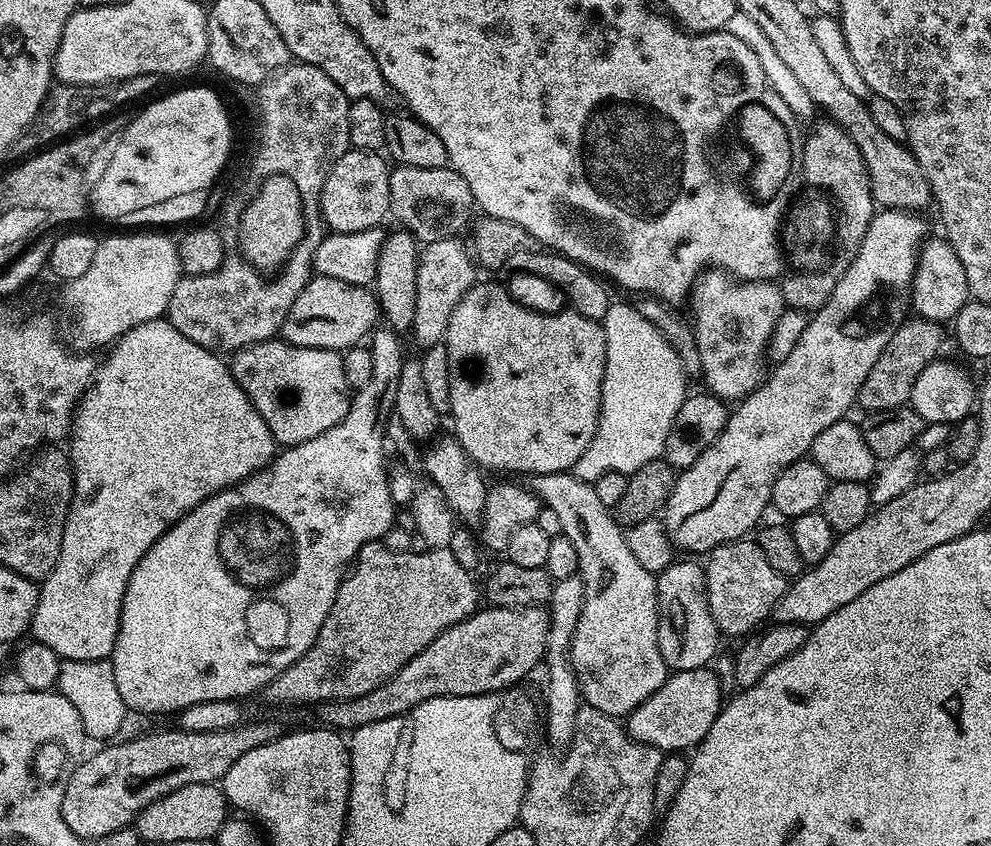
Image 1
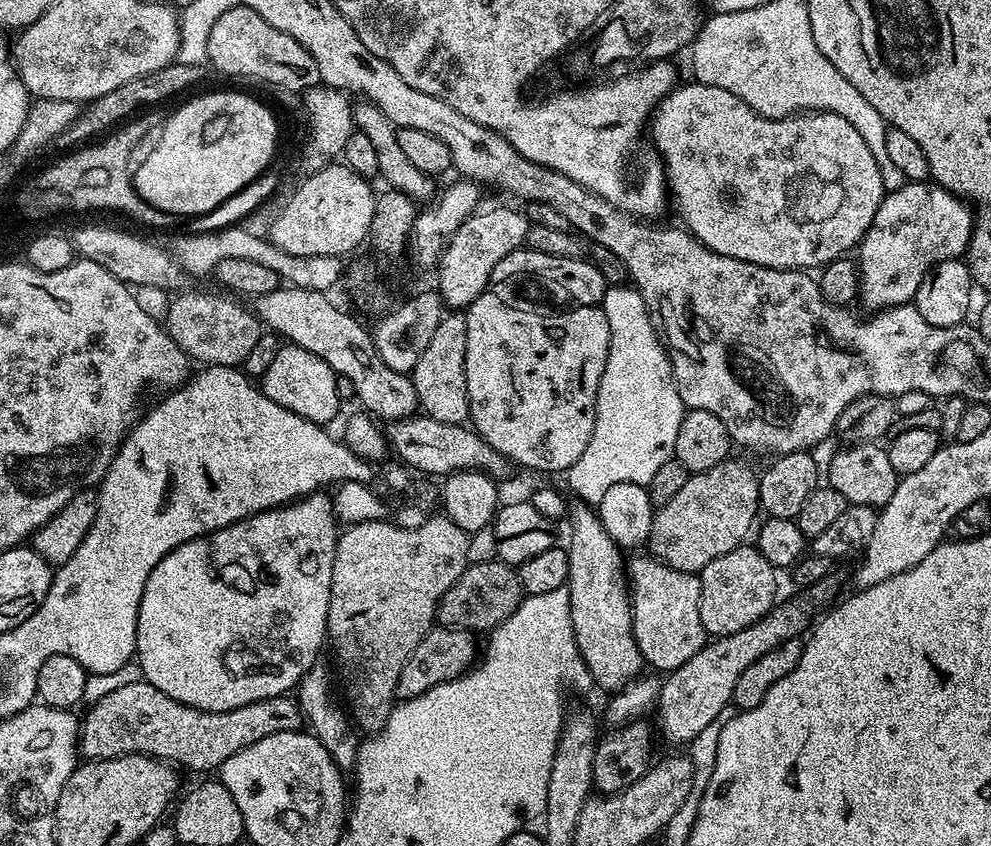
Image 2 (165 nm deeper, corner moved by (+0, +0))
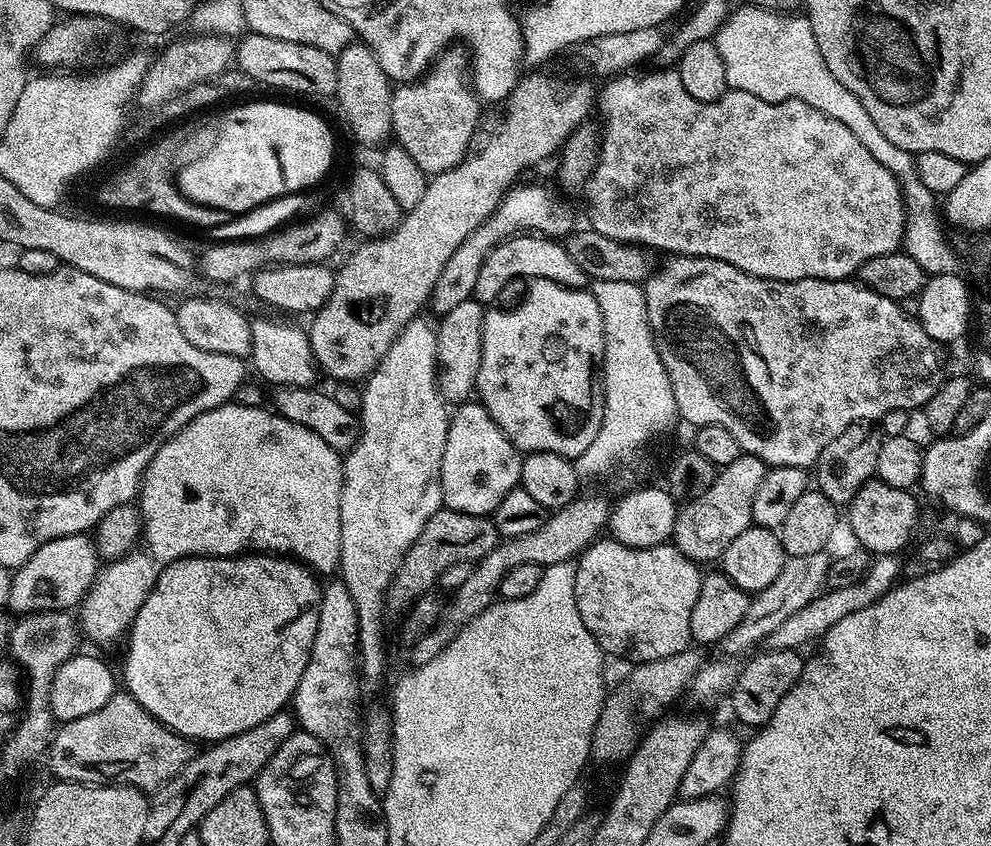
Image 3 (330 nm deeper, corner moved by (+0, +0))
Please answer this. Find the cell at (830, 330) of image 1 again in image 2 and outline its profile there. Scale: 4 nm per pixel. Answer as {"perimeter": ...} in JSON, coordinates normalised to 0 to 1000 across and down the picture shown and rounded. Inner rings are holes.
{"perimeter":[[[913,215],[909,222],[893,230],[892,238],[886,243],[886,253],[882,253],[882,262],[878,262],[878,272],[874,272],[874,277],[866,290],[866,316],[868,319],[868,346],[872,352],[872,359],[876,366],[891,366],[893,364],[905,364],[907,359],[920,359],[924,353],[924,344],[926,338],[930,338],[932,330],[936,327],[936,323],[940,320],[945,313],[950,312],[953,307],[964,307],[972,304],[977,296],[977,287],[981,280],[981,261],[983,251],[974,238],[961,227],[955,226],[943,215]]]}

